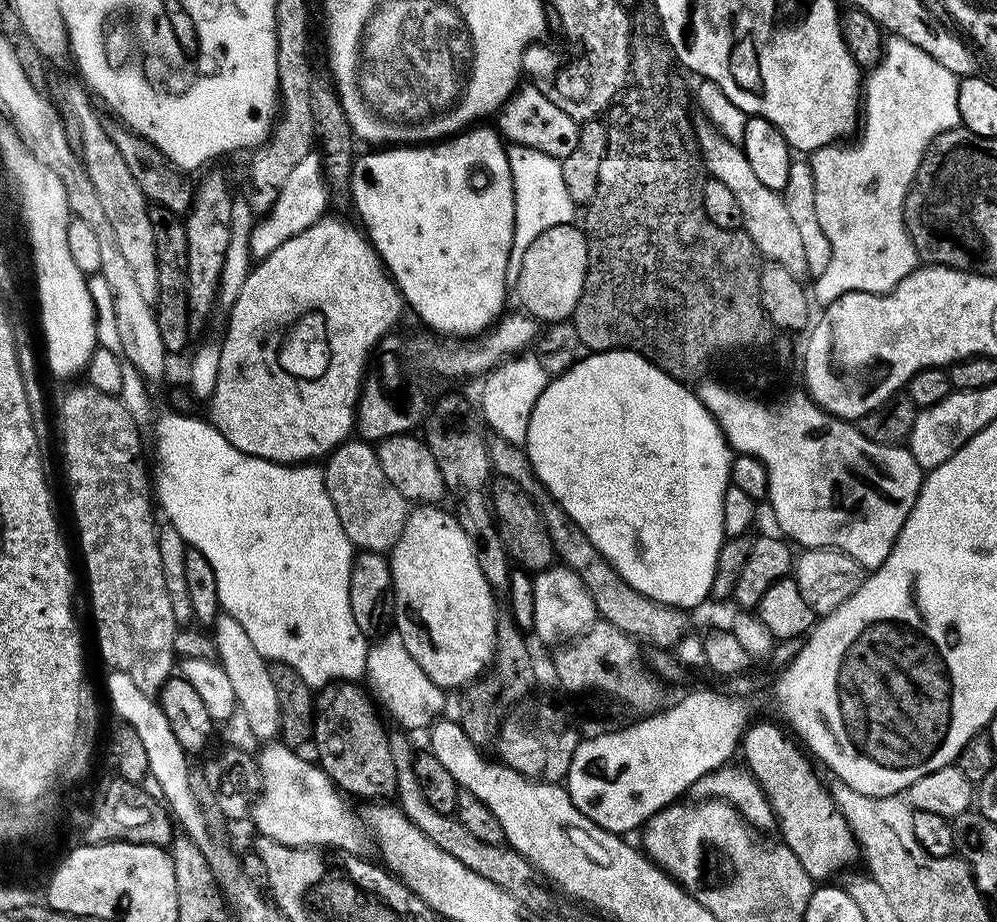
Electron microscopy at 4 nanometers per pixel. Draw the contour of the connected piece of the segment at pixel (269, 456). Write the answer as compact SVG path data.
M333 214L320 217L314 226L302 230L302 234L294 234L278 250L263 257L248 273L242 290L238 293L238 302L230 310L232 316L228 320L228 333L220 344L220 361L218 362L218 382L214 386L214 394L207 401L207 419L219 432L238 450L275 464L290 464L304 466L309 462L316 462L319 458L326 458L331 452L353 435L356 427L356 406L360 402L360 386L364 382L365 371L376 351L380 339L389 335L392 328L400 320L400 315L406 312L404 297L395 280L388 275L384 262L372 247L371 240L355 223L347 224Z

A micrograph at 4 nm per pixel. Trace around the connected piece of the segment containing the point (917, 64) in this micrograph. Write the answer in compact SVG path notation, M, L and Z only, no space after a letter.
M892 36L885 43L884 55L880 58L880 63L867 73L866 79L862 84L862 127L859 129L860 141L857 144L848 144L852 142L837 142L828 144L824 148L819 148L817 152L811 153L810 163L814 170L814 202L818 206L818 223L822 225L822 230L826 233L826 238L830 238L830 266L826 266L826 274L815 277L816 292L814 288L814 300L820 303L820 306L827 306L834 303L836 299L847 292L888 292L902 278L906 278L918 266L918 257L916 248L912 245L912 240L908 237L908 227L904 224L904 199L908 196L908 191L912 188L912 183L916 177L918 166L930 146L930 142L946 130L957 127L960 124L960 115L958 114L958 78L946 70L946 66L934 62L926 50L918 50L918 46L910 46L902 38Z

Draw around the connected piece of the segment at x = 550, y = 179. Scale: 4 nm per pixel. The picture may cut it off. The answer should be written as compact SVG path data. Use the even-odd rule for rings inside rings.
M509 143L507 149L510 174L514 182L514 198L516 199L514 238L508 263L509 277L514 278L522 267L522 258L526 248L551 227L573 223L572 215L578 211L578 208L572 202L566 183L563 181L561 161L526 145Z

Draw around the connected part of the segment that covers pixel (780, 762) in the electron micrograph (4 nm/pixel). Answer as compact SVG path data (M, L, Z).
M768 720L749 723L742 741L743 763L768 796L778 828L780 824L779 839L792 851L794 858L802 862L806 874L810 874L814 882L828 882L832 872L847 869L852 866L847 864L858 860L858 845L846 818L834 802L829 785L820 781L819 774L812 769L813 761L785 732Z

